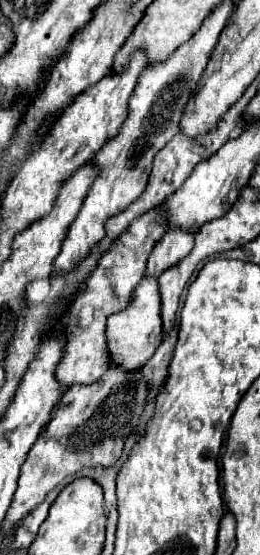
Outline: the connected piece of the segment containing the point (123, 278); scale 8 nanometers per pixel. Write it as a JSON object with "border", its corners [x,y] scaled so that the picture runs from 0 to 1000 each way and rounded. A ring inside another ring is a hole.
{"border":[[[596,369],[565,384],[535,387],[488,416],[435,438],[419,452],[381,467],[373,485],[335,503],[327,524],[312,521],[273,550],[265,586],[258,586],[258,622],[242,632],[242,643],[212,665],[212,679],[242,697],[327,690],[350,694],[419,665],[419,632],[404,629],[404,578],[427,564],[465,560],[496,550],[512,521],[542,506],[558,492],[558,474],[573,456],[588,452],[588,441],[619,423],[642,416],[635,387],[619,387],[619,369]]]}

